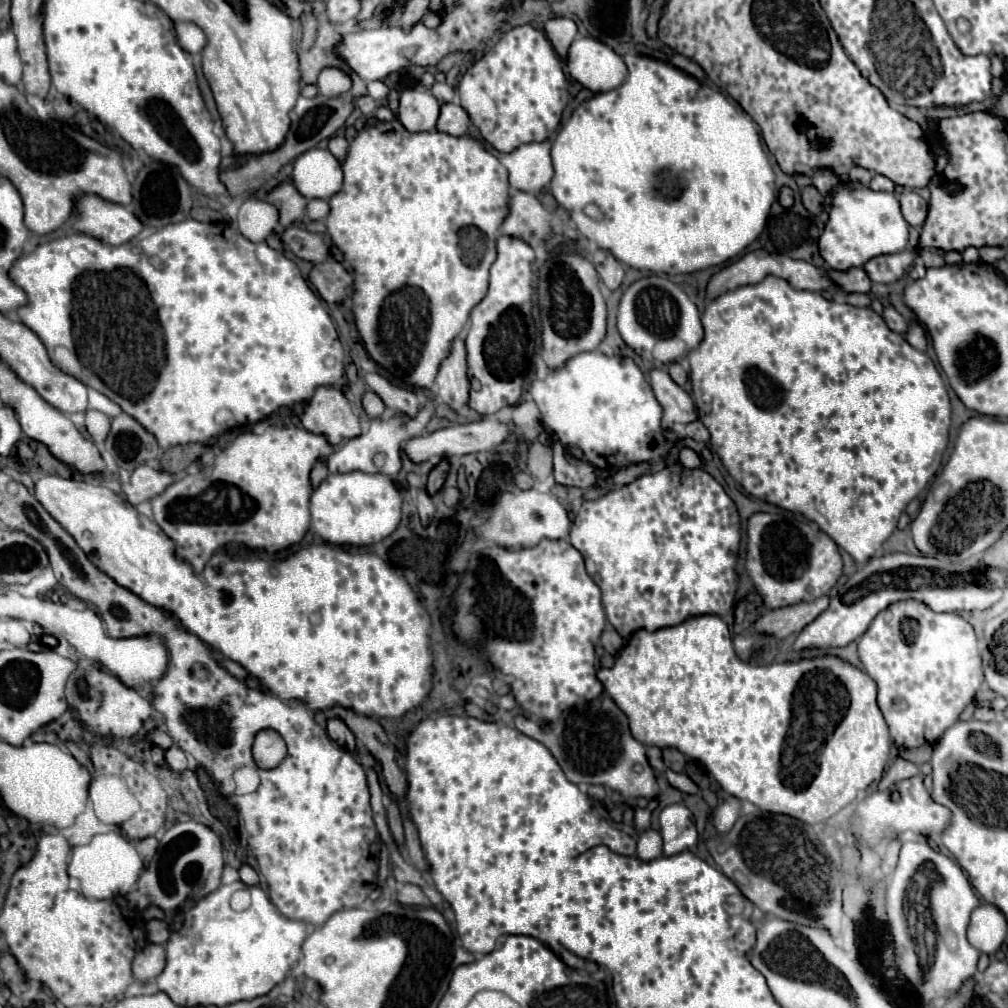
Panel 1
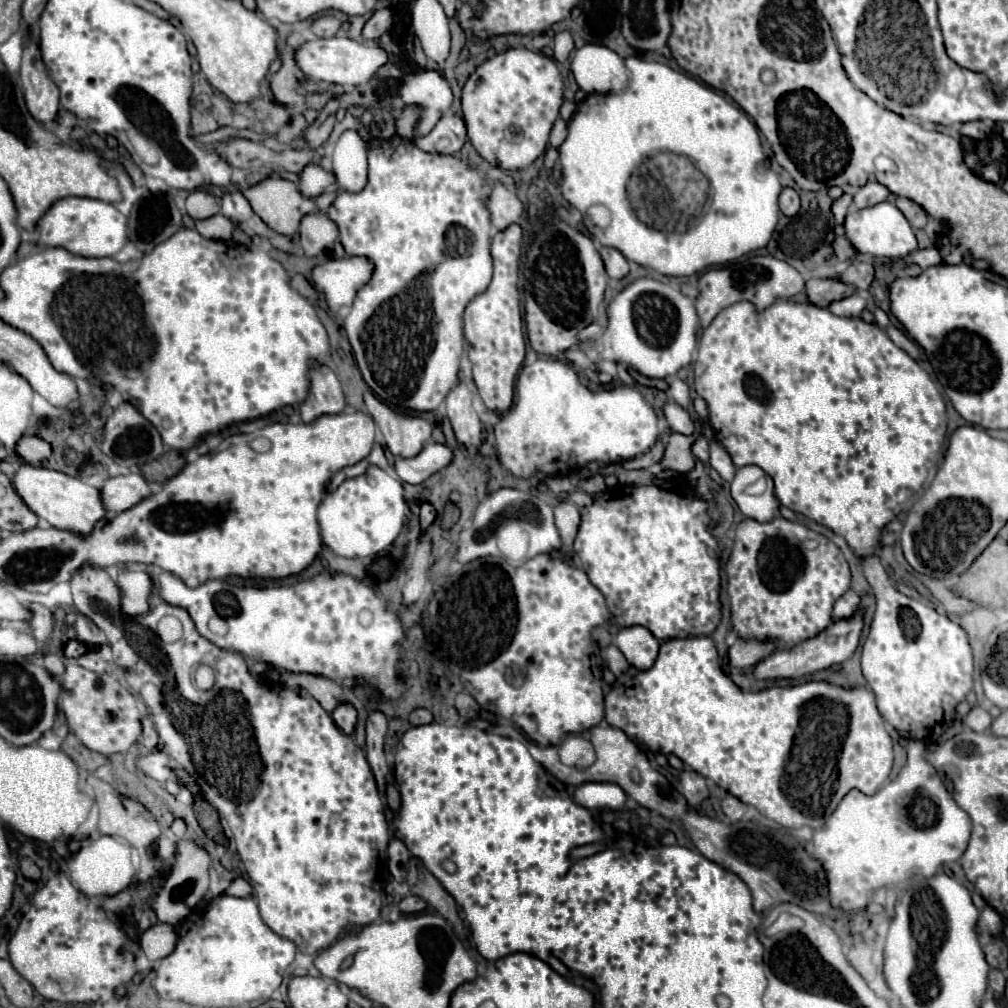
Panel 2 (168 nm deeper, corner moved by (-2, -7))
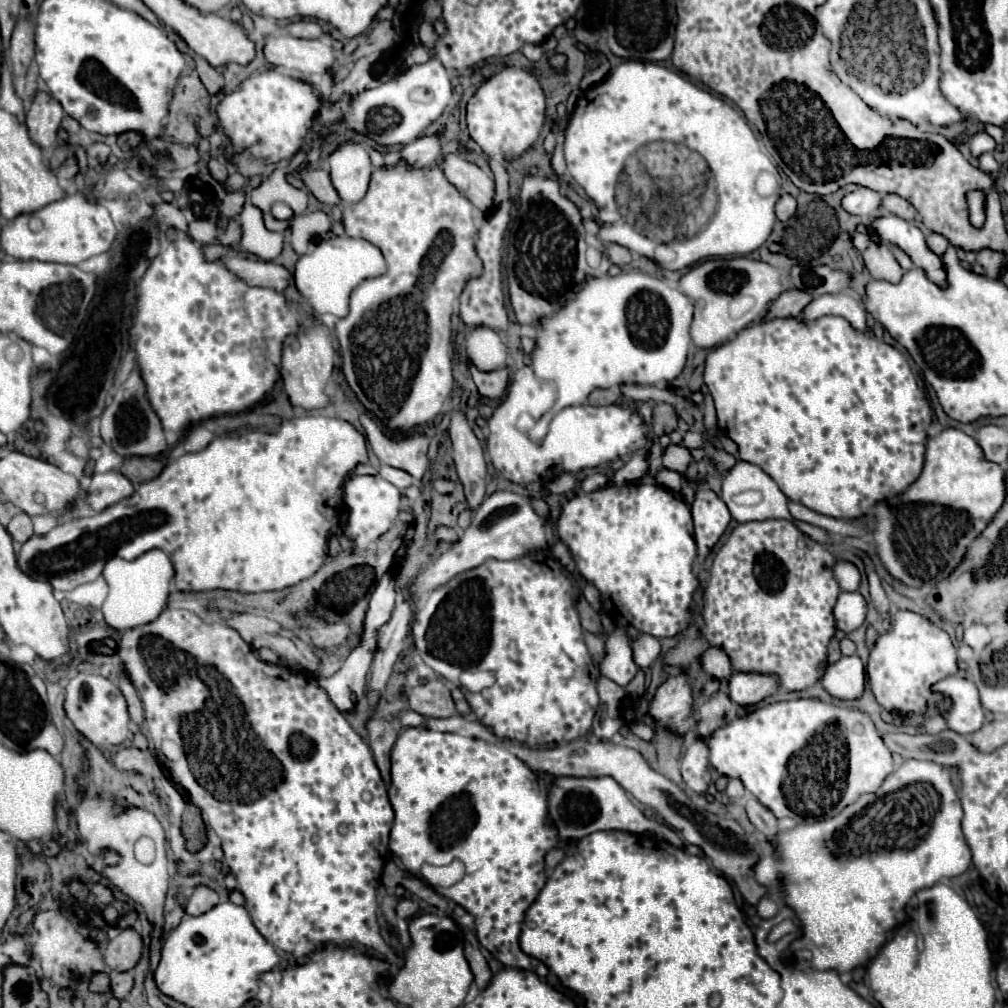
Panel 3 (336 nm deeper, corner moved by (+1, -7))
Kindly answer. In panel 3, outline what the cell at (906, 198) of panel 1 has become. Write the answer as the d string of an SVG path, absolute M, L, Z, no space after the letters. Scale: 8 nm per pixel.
M884 195L882 197L882 209L890 215L896 215L900 219L906 219L906 221L914 221L916 219L916 209L912 207L910 201L906 201L904 197L900 195Z

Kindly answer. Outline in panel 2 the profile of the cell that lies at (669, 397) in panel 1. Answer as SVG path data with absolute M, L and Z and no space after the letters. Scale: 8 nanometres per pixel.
M669 401L663 407L663 415L665 415L665 419L667 419L667 423L669 423L669 427L673 431L683 433L683 435L693 435L695 425L693 425L693 419L689 417L689 411L687 409L683 409L681 405Z

